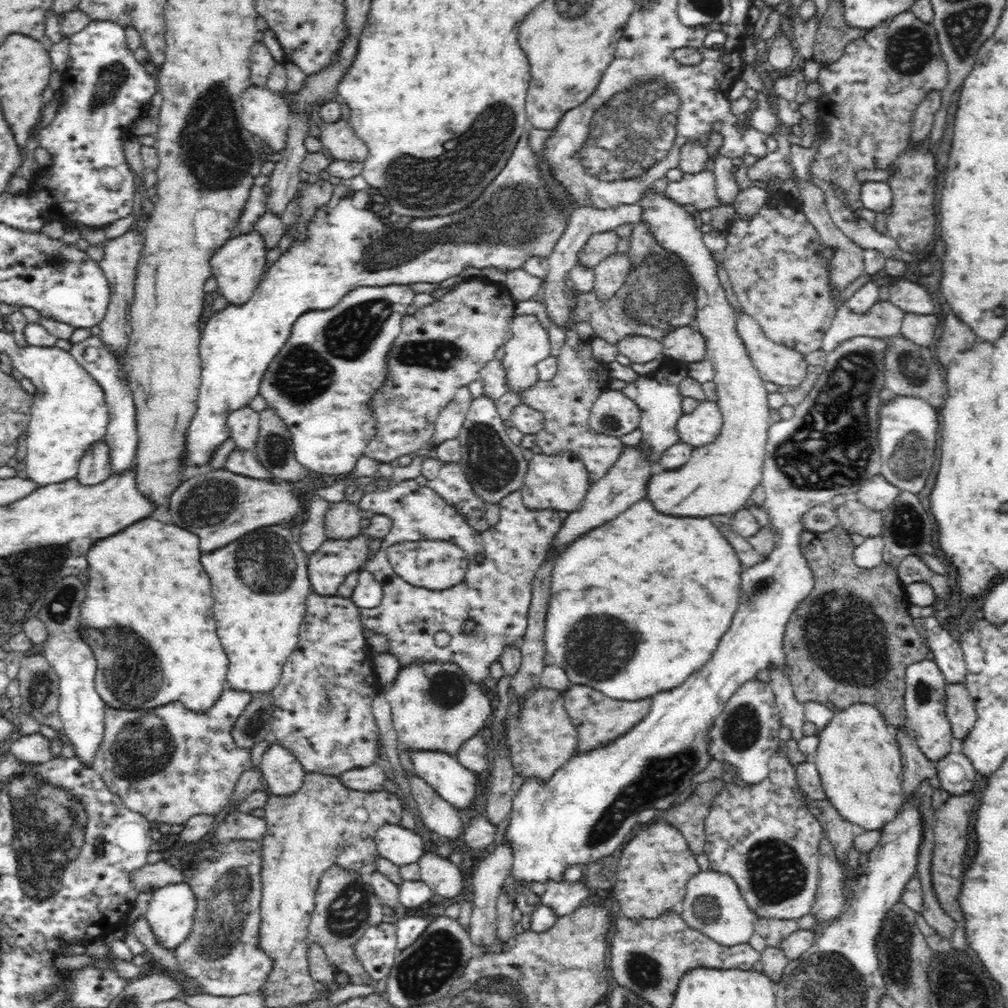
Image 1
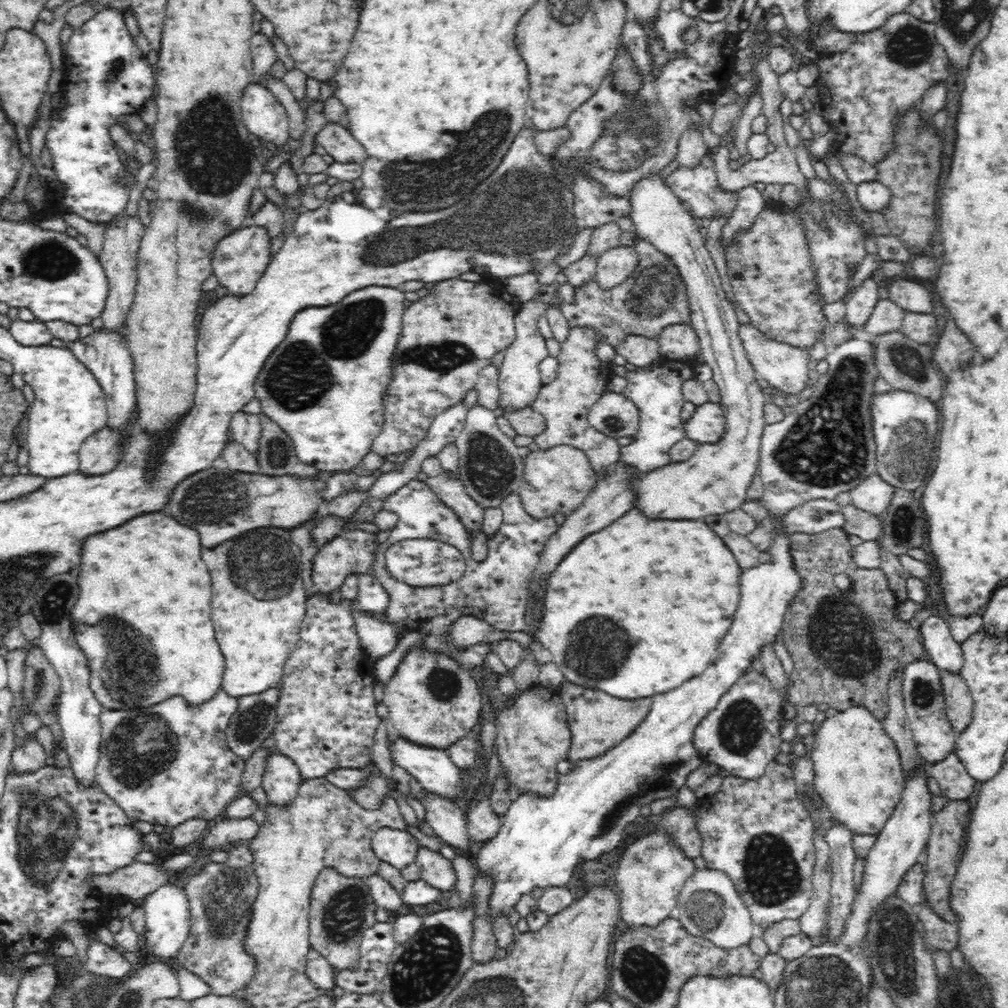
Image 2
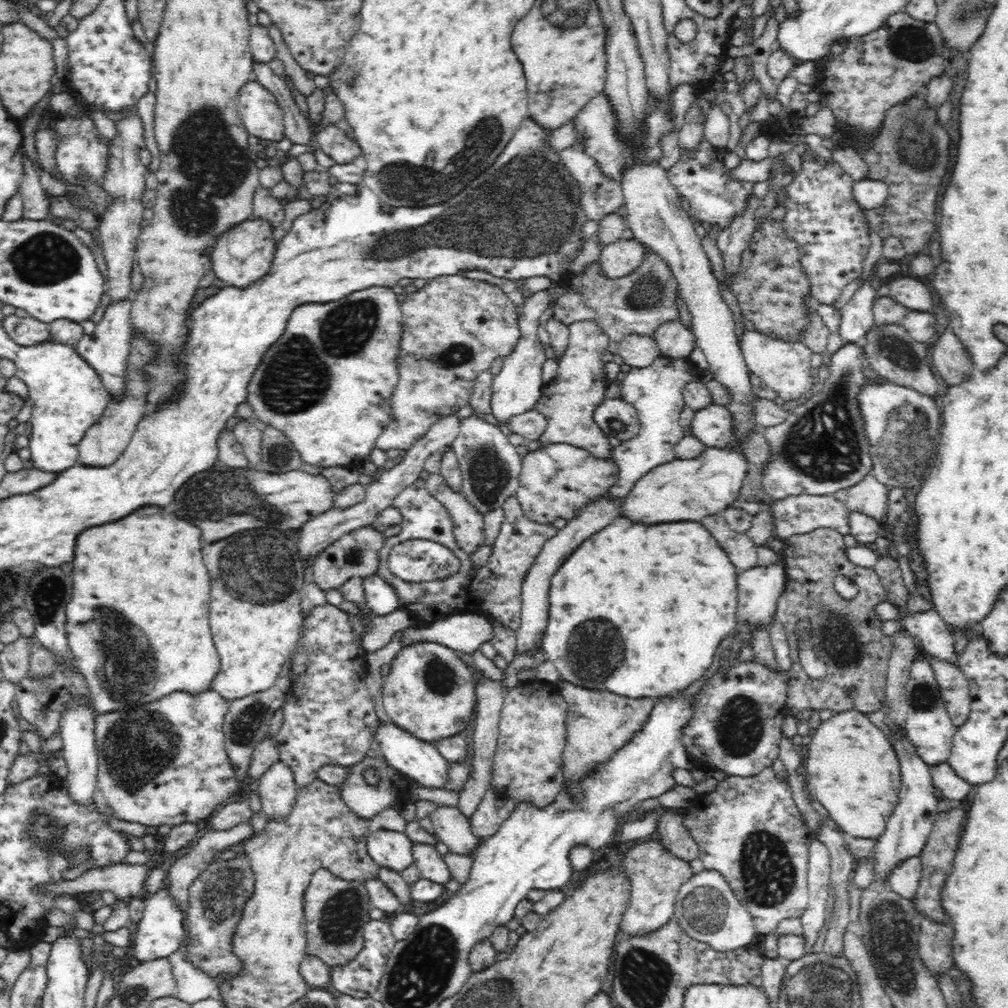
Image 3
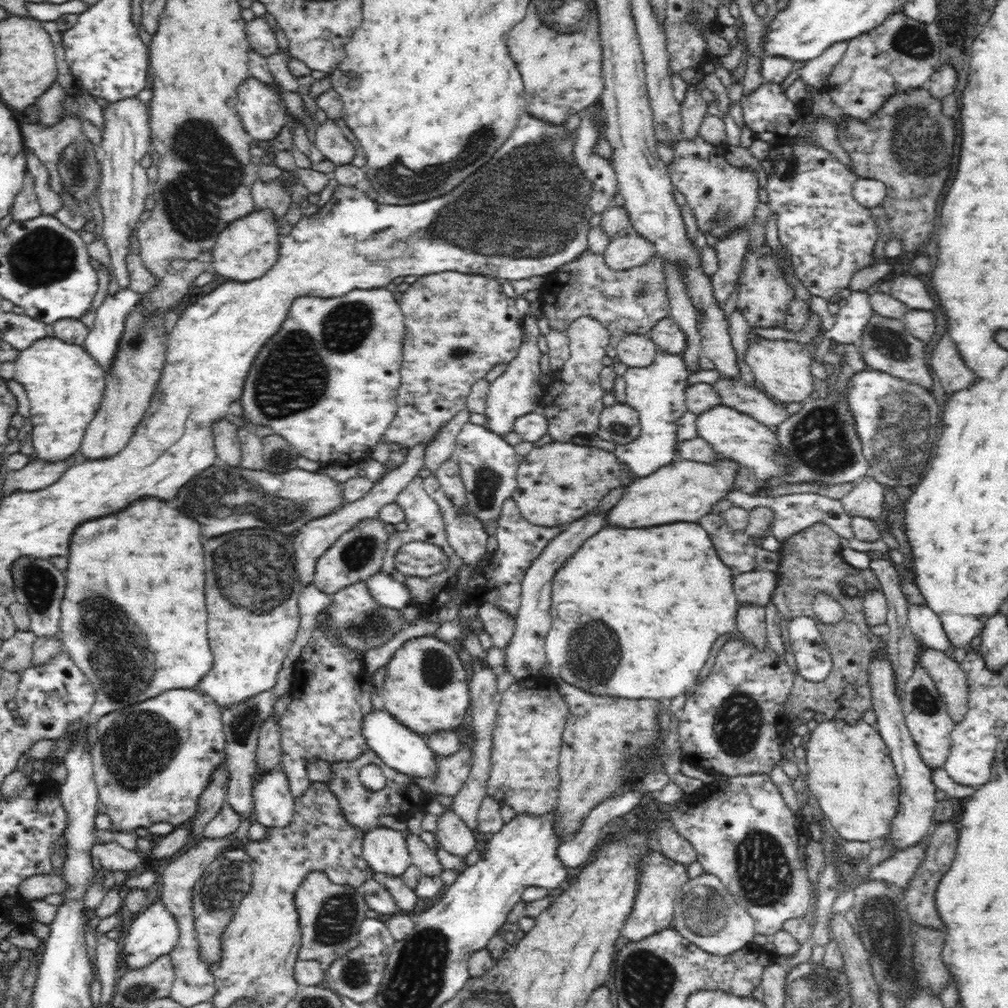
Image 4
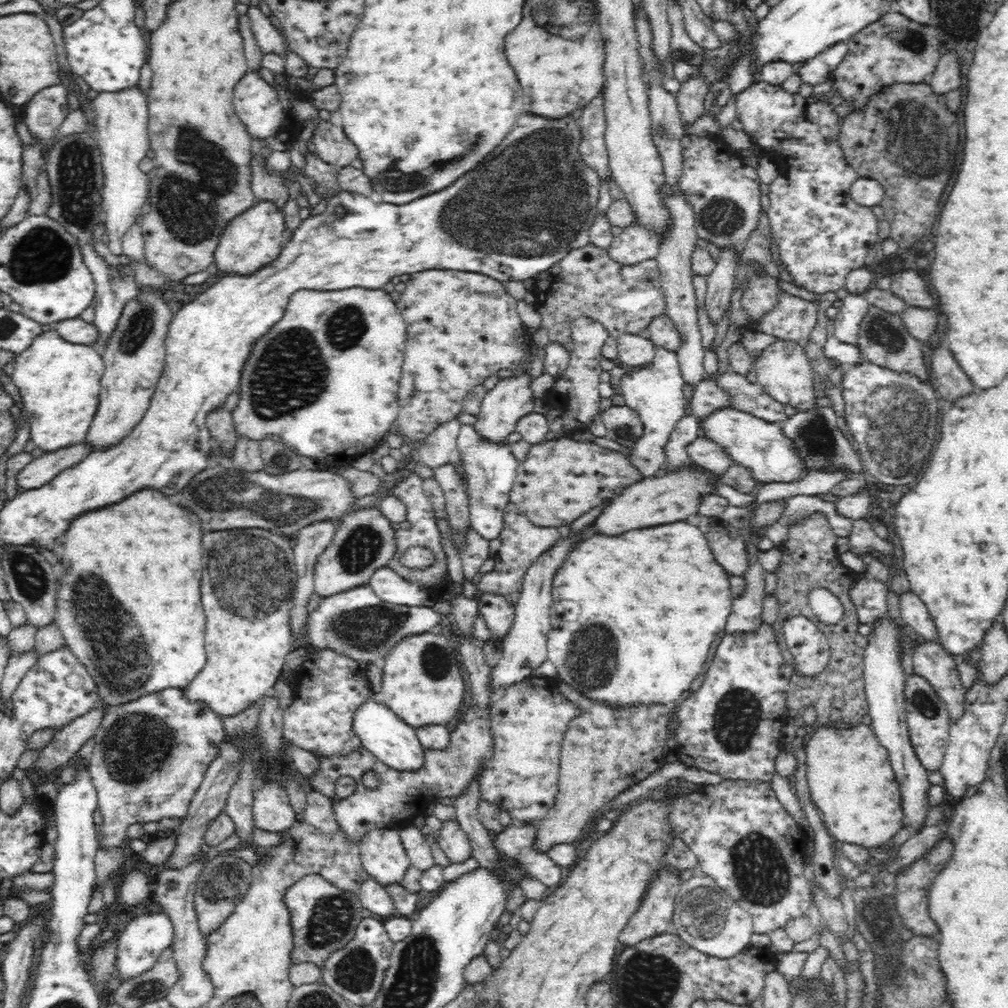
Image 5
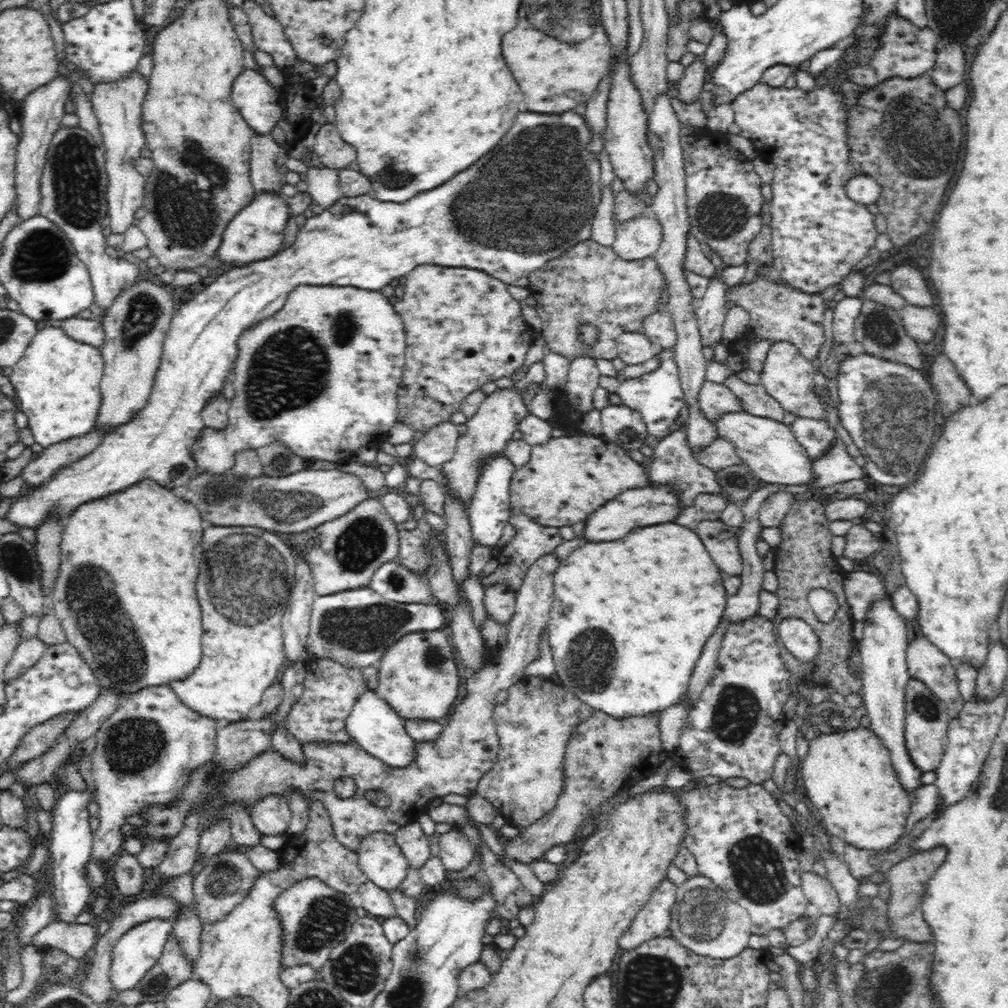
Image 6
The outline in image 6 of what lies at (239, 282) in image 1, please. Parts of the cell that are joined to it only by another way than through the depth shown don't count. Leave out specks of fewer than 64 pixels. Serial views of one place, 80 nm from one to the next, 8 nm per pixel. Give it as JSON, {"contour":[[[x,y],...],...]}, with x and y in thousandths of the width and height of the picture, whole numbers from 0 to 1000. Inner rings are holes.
{"contour":[[[258,189],[251,197],[225,222],[220,240],[213,252],[216,260],[226,260],[237,265],[268,256],[280,248],[282,226],[289,215],[283,195],[270,189]]]}

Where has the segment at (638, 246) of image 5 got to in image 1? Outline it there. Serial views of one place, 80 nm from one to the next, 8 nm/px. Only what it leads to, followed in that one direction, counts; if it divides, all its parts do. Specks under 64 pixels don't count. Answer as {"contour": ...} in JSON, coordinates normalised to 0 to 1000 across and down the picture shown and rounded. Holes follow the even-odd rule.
{"contour":[[[621,251],[604,252],[589,266],[589,292],[593,297],[602,299],[622,279],[625,270],[625,254]]]}

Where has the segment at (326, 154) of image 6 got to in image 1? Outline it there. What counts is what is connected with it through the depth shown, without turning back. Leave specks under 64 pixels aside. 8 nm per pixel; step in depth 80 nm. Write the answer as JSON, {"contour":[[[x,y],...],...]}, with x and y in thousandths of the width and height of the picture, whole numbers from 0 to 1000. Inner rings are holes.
{"contour":[[[337,118],[323,122],[317,131],[317,141],[333,159],[360,162],[365,155],[365,146],[357,140],[345,120]]]}

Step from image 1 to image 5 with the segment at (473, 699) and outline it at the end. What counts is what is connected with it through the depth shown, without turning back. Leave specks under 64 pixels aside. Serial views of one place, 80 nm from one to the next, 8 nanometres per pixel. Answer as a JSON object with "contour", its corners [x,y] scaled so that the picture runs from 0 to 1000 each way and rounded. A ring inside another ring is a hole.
{"contour":[[[429,627],[405,630],[387,643],[377,660],[380,665],[379,683],[375,688],[369,688],[369,690],[373,695],[389,703],[389,706],[393,707],[403,718],[411,722],[426,718],[441,719],[456,707],[463,679],[456,668],[452,647],[442,631],[429,629]]]}

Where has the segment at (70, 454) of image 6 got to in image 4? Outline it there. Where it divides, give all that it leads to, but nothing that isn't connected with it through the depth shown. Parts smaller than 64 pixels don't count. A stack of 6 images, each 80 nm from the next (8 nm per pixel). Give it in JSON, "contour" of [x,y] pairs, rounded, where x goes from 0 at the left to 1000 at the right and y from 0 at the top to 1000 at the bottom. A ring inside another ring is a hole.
{"contour":[[[79,448],[62,457],[44,457],[37,454],[20,466],[8,466],[1,488],[9,491],[18,487],[35,487],[46,484],[54,480],[54,477],[57,477],[66,464],[80,456],[82,454]]]}

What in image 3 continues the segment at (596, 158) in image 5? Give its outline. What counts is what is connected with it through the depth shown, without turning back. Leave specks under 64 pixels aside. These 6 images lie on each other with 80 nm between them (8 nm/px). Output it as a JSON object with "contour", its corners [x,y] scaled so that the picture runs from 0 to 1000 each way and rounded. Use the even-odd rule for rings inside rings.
{"contour":[[[572,140],[567,146],[555,151],[567,178],[575,186],[577,207],[583,218],[594,220],[603,212],[611,212],[619,204],[616,182],[597,174],[590,157],[579,152],[580,143]]]}

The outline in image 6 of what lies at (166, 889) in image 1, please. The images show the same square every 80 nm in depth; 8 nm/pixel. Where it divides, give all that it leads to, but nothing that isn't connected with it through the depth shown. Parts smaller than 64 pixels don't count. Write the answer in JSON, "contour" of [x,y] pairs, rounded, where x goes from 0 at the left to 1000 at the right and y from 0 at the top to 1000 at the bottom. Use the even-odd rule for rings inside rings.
{"contour":[[[153,911],[153,913],[145,913],[145,915],[141,915],[141,917],[131,919],[125,927],[122,927],[110,944],[111,952],[108,968],[110,979],[115,982],[115,984],[131,982],[131,980],[143,970],[145,964],[155,956],[171,925],[172,915],[170,912],[163,913],[162,911]]]}

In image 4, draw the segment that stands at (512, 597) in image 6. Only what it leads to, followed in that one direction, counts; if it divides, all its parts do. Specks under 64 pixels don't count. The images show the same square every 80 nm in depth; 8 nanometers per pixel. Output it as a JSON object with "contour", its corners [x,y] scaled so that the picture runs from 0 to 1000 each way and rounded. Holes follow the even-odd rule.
{"contour":[[[486,597],[477,599],[473,607],[482,628],[487,631],[489,641],[501,644],[511,627],[511,615]]]}

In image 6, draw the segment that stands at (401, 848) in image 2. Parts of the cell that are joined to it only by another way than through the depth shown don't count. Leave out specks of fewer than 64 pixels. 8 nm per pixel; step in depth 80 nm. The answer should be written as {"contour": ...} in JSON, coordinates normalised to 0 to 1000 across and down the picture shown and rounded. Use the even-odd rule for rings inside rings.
{"contour":[[[373,825],[363,829],[354,843],[354,850],[364,873],[384,884],[396,881],[407,860],[389,826]]]}

